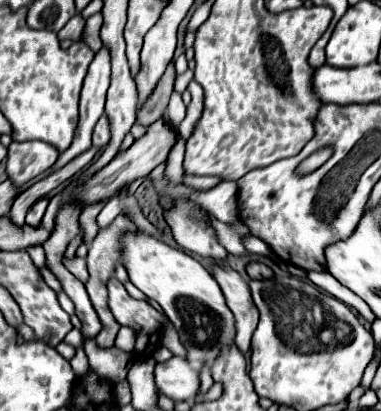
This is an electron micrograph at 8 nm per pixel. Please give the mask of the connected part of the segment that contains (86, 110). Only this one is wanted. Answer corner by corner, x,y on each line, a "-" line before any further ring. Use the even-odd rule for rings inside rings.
102,49
100,53
96,53
94,61
90,63
88,75
84,79
84,87
82,87
82,95
80,95
80,119
78,119
78,127
74,131
72,145
58,155
56,163
50,169
30,180
27,183
27,188
60,167
64,167
76,155
84,153
90,147
90,137
92,137
92,129
96,125
96,119
104,113
108,85
110,85
110,55
106,49

